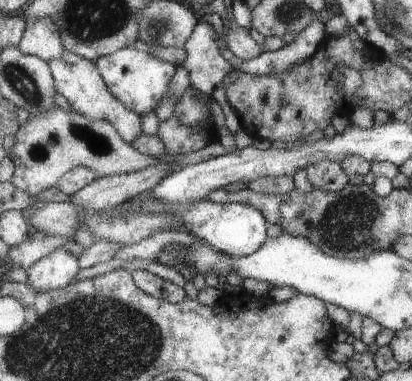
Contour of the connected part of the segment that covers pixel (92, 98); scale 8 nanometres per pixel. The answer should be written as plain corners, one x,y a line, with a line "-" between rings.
64,50
63,56
49,60
47,64
52,70
55,90
61,96
65,96
75,112
84,113
85,116
92,117
93,120
105,119
109,121
120,131
120,135
129,144
132,144
133,140
141,136
143,133
143,130
141,130
141,117
120,100
117,100
116,96
113,96
94,61
79,56
75,52

